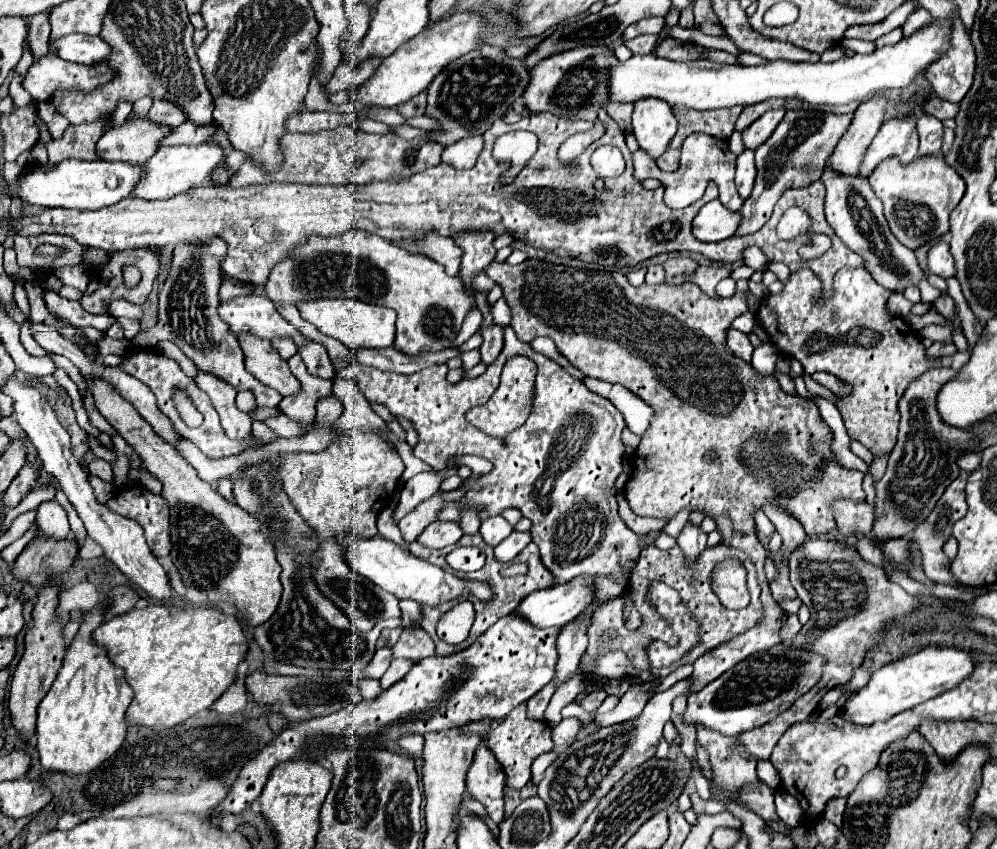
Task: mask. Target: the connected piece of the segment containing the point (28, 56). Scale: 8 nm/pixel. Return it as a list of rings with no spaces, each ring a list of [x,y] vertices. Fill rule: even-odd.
[[[25,42],[25,50],[23,50],[23,56],[21,56],[21,60],[19,60],[19,64],[17,64],[15,72],[17,72],[17,74],[21,74],[21,76],[25,76],[25,70],[27,70],[31,64],[33,64],[33,54],[31,54],[31,50],[29,50],[27,42]]]

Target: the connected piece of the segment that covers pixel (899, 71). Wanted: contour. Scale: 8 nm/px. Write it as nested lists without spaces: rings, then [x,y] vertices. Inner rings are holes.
[[[933,20],[933,24],[921,28],[919,32],[915,32],[911,38],[901,40],[895,46],[885,46],[881,50],[875,50],[869,56],[851,56],[851,58],[841,58],[837,62],[831,64],[791,64],[791,62],[767,62],[765,66],[727,66],[727,64],[717,64],[711,60],[691,60],[691,62],[673,62],[667,58],[659,58],[655,54],[633,54],[629,60],[625,62],[617,62],[613,66],[609,66],[609,80],[607,80],[607,88],[609,88],[609,100],[611,102],[637,102],[643,98],[661,98],[665,102],[669,102],[671,106],[675,104],[685,104],[687,108],[695,108],[695,110],[707,110],[707,108],[729,108],[735,104],[757,104],[763,102],[767,98],[801,98],[809,104],[849,104],[853,100],[861,100],[867,94],[875,94],[875,92],[883,92],[885,88],[893,90],[893,88],[905,88],[909,86],[915,76],[923,74],[925,66],[929,66],[931,62],[939,60],[949,48],[949,20]]]

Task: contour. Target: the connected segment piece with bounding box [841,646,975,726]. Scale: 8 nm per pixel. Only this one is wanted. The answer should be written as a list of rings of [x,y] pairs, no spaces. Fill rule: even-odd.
[[[923,648],[917,654],[905,656],[901,660],[895,660],[883,668],[879,668],[871,680],[859,688],[843,706],[841,718],[845,722],[857,724],[857,726],[871,726],[879,720],[889,720],[891,716],[915,708],[915,704],[921,704],[923,700],[929,700],[947,688],[953,688],[959,684],[959,680],[965,680],[965,676],[971,674],[973,660],[967,652],[957,648]]]

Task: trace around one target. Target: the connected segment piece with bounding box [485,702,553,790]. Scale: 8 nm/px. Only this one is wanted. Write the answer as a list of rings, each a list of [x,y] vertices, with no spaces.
[[[527,702],[509,712],[505,720],[501,720],[495,728],[487,732],[487,746],[497,756],[505,772],[505,784],[513,790],[521,790],[531,780],[531,764],[539,754],[545,754],[553,748],[551,726],[545,720],[533,720],[527,716]]]

